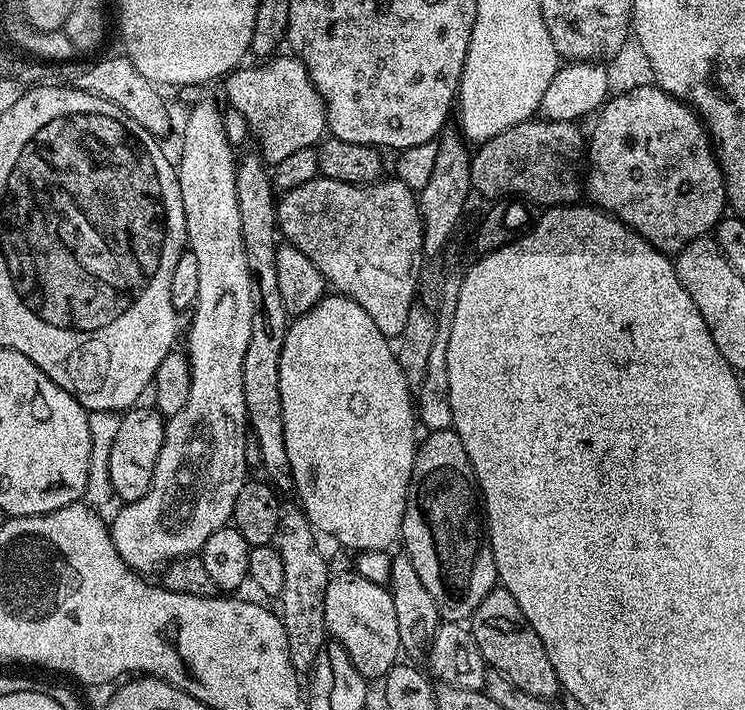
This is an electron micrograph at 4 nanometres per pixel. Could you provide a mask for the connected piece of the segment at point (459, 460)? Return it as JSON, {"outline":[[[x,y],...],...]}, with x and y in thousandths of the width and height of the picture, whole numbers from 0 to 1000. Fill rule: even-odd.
{"outline":[[[607,603],[576,607],[558,628],[540,735],[541,776],[556,792],[566,825],[583,842],[592,875],[623,876],[667,827],[666,793],[647,725],[644,683],[631,656],[626,628]]]}

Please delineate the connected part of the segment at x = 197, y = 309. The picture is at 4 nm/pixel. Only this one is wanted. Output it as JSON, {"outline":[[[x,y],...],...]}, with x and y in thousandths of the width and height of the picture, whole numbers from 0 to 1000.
{"outline":[[[270,139],[259,145],[247,169],[247,199],[242,203],[242,231],[236,237],[236,249],[244,268],[244,290],[250,301],[250,324],[252,337],[250,339],[251,354],[260,358],[266,369],[266,414],[263,425],[256,435],[258,458],[252,462],[252,490],[250,500],[258,517],[258,537],[255,538],[255,561],[250,561],[250,572],[239,577],[239,583],[224,587],[220,599],[220,621],[217,634],[212,639],[212,651],[204,663],[204,677],[191,696],[191,701],[168,708],[166,717],[148,732],[148,748],[150,751],[150,768],[158,775],[164,792],[169,792],[180,806],[200,808],[199,806],[213,807],[216,801],[240,789],[243,783],[255,783],[267,779],[272,773],[277,758],[287,752],[294,744],[302,742],[311,731],[314,707],[319,701],[319,690],[334,675],[333,666],[333,637],[336,642],[336,604],[333,600],[333,585],[330,583],[330,559],[325,555],[325,504],[330,504],[330,486],[336,483],[336,454],[341,448],[341,420],[336,415],[336,380],[330,375],[330,346],[325,346],[325,313],[319,307],[319,268],[317,266],[317,232],[319,230],[318,215],[313,203],[305,197],[301,182],[301,162],[298,152],[294,152],[285,141]]]}

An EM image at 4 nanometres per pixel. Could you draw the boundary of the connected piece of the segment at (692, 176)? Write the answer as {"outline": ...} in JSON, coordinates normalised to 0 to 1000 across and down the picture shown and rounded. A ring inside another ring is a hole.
{"outline":[[[874,115],[843,131],[823,134],[804,154],[799,169],[787,203],[792,221],[787,237],[787,276],[799,292],[834,310],[885,355],[898,358],[914,355],[928,338],[949,332],[960,323],[974,299],[972,242],[945,170],[923,148]]]}

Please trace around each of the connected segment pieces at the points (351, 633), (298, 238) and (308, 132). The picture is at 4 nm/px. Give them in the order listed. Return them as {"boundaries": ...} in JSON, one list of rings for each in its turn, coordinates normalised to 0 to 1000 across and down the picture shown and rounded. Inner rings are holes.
{"boundaries":[[[[477,803],[452,806],[444,813],[438,825],[438,865],[435,882],[439,894],[450,906],[459,908],[464,921],[470,921],[470,932],[489,951],[495,961],[509,959],[538,928],[540,914],[534,899],[534,865],[529,865],[529,842],[517,824],[497,820]]],[[[430,248],[374,277],[370,318],[385,342],[405,352],[405,358],[427,375],[436,396],[444,404],[447,400],[455,415],[470,418],[497,442],[502,459],[507,459],[515,473],[530,476],[540,470],[545,442],[550,442],[553,430],[561,423],[558,404],[564,400],[564,370],[572,366],[564,290],[554,266],[530,251],[515,251],[502,259],[466,259]]],[[[372,76],[350,96],[318,94],[299,108],[305,151],[329,163],[334,187],[344,192],[346,218],[356,231],[369,234],[400,211],[431,201],[438,186],[440,162],[435,141],[419,118],[413,96],[396,77]]]]}

